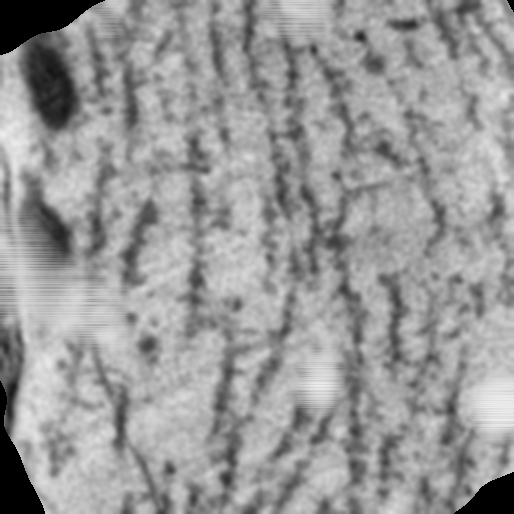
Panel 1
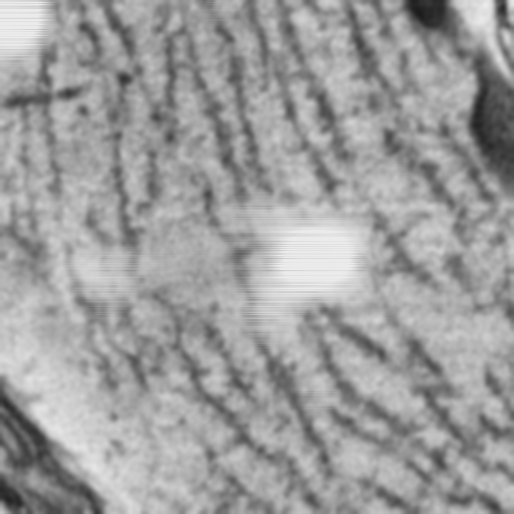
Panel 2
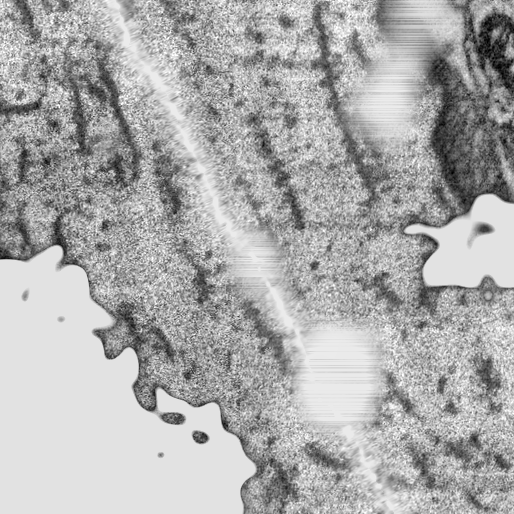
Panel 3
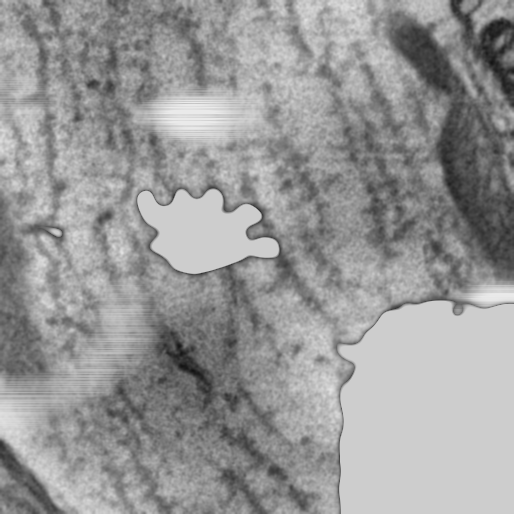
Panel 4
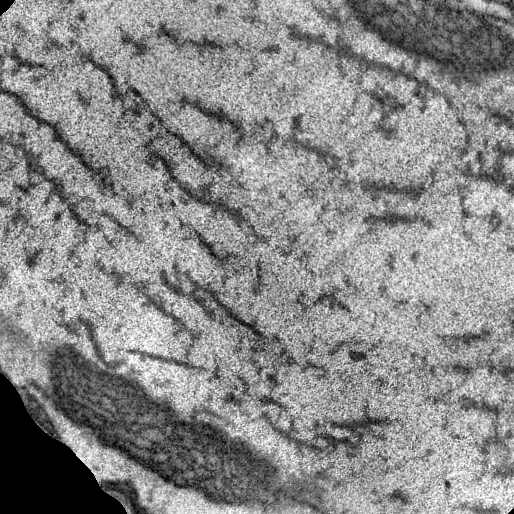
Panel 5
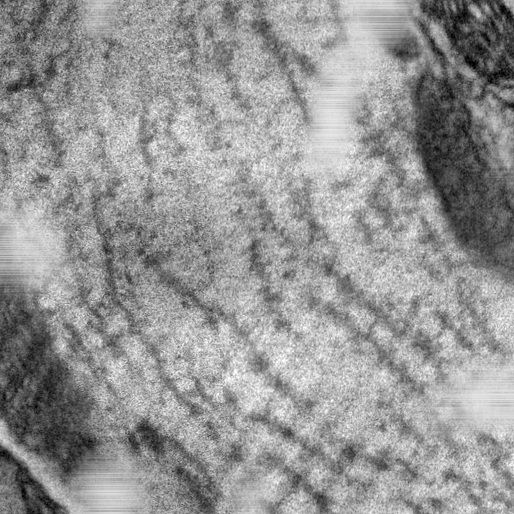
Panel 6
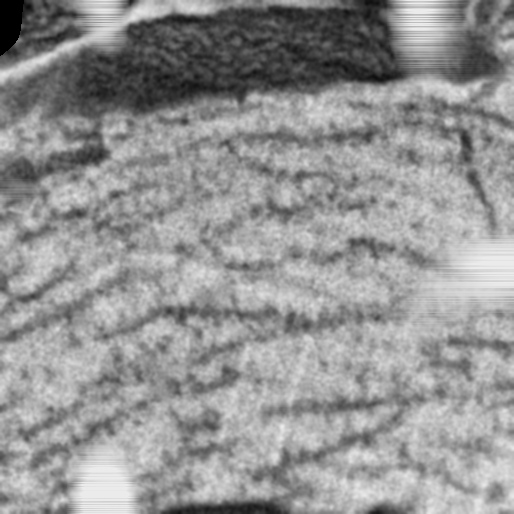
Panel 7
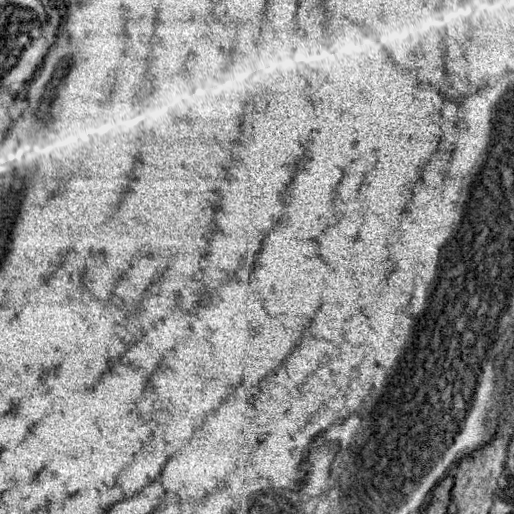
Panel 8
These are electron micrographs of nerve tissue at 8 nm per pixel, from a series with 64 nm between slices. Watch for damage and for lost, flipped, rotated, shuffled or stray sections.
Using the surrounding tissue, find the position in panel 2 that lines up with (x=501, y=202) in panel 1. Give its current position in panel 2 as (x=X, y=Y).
(x=73, y=293)

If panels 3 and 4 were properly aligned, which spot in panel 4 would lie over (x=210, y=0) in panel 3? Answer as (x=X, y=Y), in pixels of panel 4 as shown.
(x=213, y=7)

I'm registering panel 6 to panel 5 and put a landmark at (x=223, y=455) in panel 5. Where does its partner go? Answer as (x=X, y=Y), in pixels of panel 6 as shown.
(x=27, y=365)

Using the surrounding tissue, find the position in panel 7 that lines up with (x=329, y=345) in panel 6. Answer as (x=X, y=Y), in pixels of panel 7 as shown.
(x=119, y=352)

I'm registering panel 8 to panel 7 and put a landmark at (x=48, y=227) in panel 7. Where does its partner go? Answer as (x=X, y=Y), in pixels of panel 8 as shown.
(x=236, y=466)

